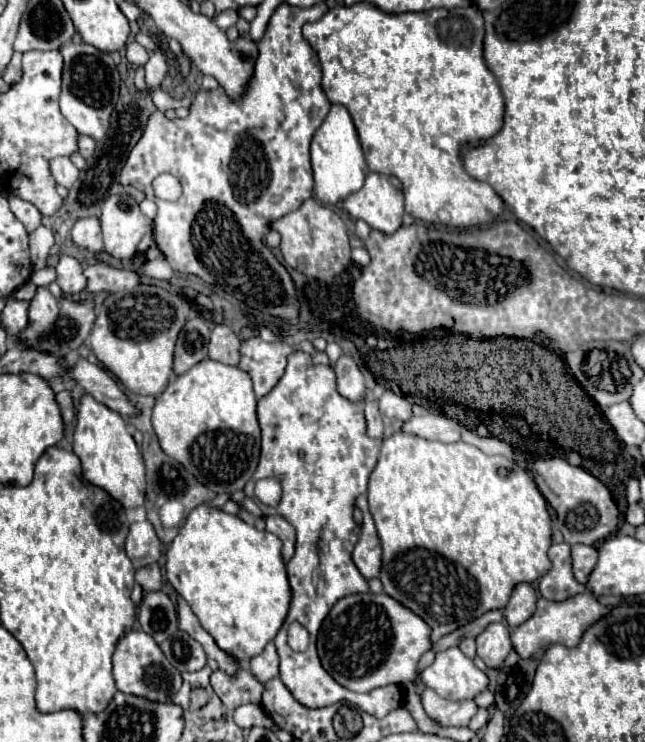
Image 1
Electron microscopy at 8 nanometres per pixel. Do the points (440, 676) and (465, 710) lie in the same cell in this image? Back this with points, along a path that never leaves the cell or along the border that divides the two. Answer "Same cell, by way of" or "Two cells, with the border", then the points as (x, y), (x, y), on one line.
Two cells, with the border (424, 687), (432, 688), (433, 690), (435, 690), (437, 694), (439, 694), (439, 696), (442, 696), (447, 700), (461, 701), (474, 699)

